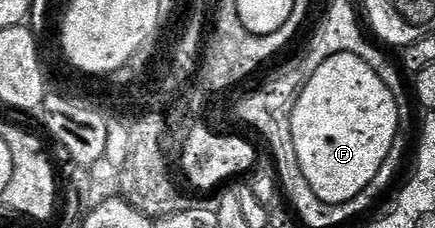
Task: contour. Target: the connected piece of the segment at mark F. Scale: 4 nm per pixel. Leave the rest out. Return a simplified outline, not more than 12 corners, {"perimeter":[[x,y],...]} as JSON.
{"perimeter":[[358,55],[311,73],[288,143],[316,197],[352,201],[400,103]]}

